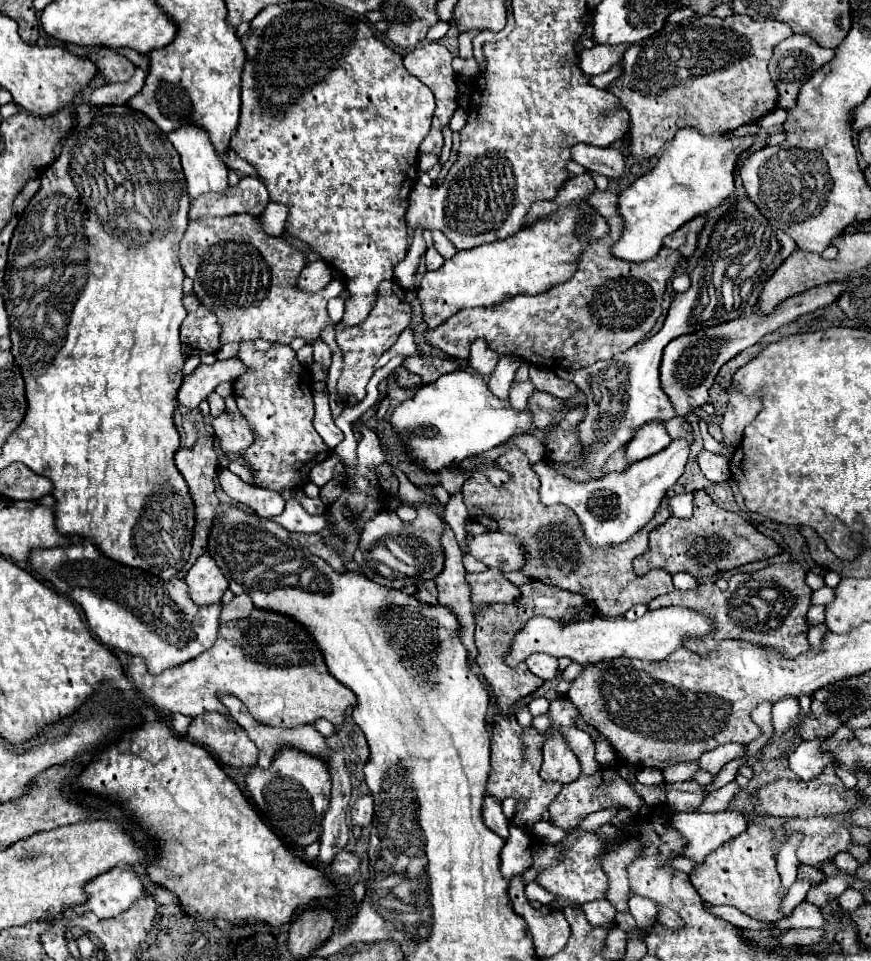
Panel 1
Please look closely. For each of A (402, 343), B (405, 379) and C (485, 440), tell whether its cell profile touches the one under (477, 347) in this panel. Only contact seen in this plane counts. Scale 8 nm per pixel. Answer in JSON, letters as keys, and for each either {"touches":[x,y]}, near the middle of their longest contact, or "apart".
{"A":"apart","B":"apart","C":{"touches":[477,372]}}

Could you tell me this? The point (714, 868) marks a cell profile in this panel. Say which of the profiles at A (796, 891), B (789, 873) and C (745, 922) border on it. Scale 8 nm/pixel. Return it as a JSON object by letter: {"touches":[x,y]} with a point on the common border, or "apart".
{"A":{"touches":[781,905]},"B":{"touches":[779,874]},"C":{"touches":[740,911]}}

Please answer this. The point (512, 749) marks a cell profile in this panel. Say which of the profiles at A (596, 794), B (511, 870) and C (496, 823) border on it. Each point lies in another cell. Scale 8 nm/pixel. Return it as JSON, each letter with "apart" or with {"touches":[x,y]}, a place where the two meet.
{"A":{"touches":[554,797]},"B":{"touches":[520,828]},"C":{"touches":[494,796]}}

